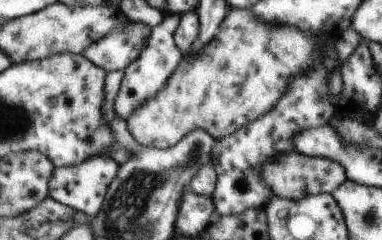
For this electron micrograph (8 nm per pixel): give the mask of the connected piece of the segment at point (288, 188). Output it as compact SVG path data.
M298 152L282 153L274 158L274 161L268 161L262 165L262 181L266 181L268 189L274 193L274 196L286 199L302 199L310 195L320 193L332 193L343 181L346 181L344 167L338 165L337 161L330 159L306 157L306 154Z

